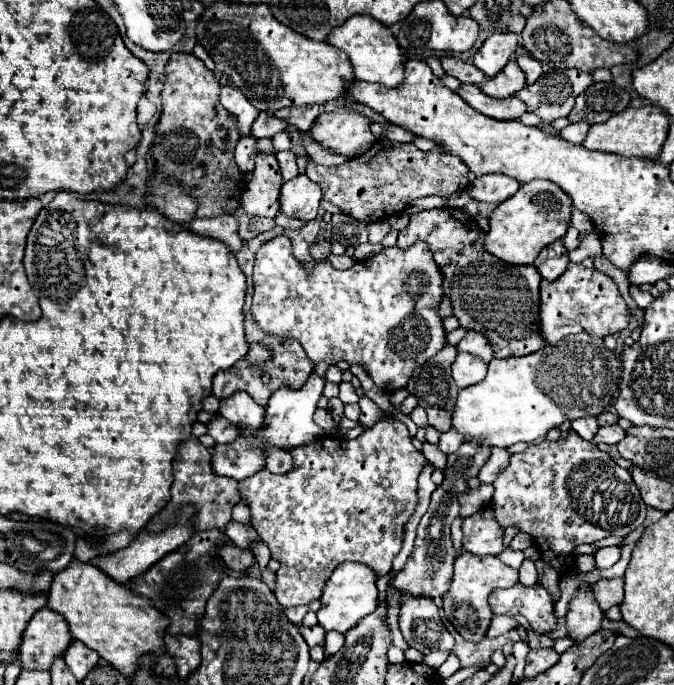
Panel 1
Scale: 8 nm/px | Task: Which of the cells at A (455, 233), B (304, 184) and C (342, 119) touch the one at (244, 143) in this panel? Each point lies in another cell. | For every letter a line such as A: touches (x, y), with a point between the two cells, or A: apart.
A: apart
B: apart
C: apart

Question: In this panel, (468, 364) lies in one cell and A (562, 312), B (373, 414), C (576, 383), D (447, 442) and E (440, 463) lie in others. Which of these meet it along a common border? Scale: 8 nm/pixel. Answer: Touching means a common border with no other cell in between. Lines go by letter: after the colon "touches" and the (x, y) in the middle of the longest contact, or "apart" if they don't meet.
A: apart
B: apart
C: touches (477, 382)
D: apart
E: apart

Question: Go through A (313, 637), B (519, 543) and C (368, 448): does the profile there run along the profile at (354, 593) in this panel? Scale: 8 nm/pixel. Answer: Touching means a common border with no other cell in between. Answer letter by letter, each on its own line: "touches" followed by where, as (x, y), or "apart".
A: touches (321, 627)
B: apart
C: touches (348, 561)

